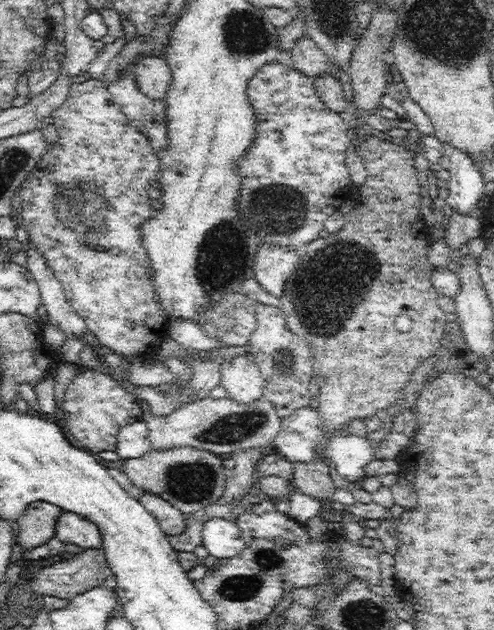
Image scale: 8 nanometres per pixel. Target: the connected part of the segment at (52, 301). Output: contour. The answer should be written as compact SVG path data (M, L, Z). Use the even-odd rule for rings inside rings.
M33 242L28 243L25 255L26 268L38 284L42 296L41 304L48 313L48 323L56 325L67 336L80 338L88 331L86 322L72 309L62 283L54 277L54 271L50 269L44 260L43 252L40 252Z

